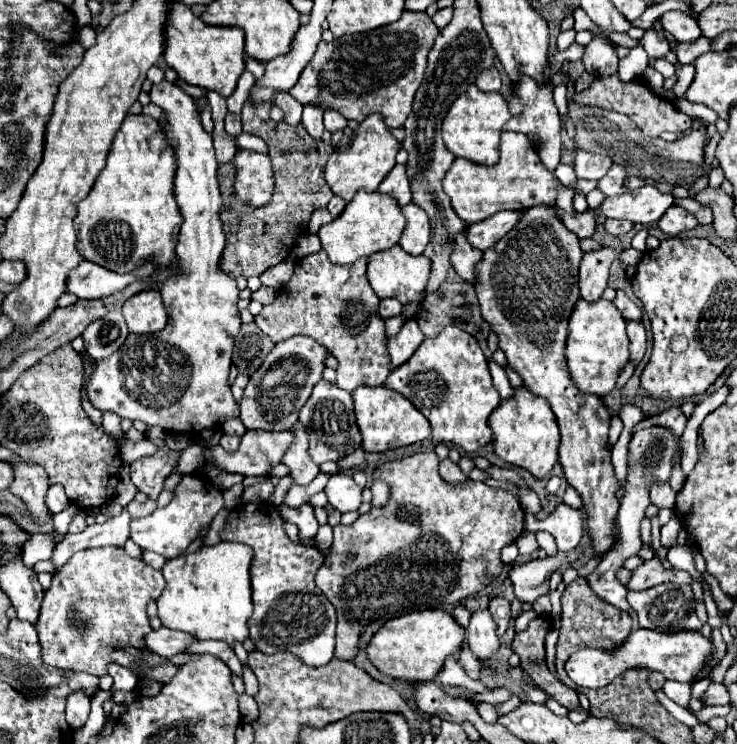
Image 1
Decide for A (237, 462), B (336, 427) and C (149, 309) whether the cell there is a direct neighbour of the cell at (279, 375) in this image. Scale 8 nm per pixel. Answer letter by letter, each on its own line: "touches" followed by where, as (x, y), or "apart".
A: touches (268, 431)
B: touches (308, 399)
C: apart

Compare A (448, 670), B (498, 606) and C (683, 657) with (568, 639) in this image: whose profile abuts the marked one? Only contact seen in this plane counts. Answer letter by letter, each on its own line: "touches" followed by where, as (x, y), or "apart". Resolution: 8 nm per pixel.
A: apart
B: apart
C: touches (590, 648)

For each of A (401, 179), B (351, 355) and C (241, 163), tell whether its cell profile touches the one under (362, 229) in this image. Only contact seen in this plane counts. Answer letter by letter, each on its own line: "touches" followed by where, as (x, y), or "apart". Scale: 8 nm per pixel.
A: touches (390, 195)
B: touches (338, 263)
C: apart

